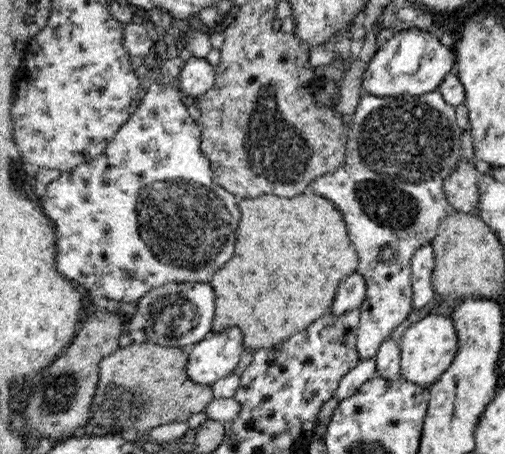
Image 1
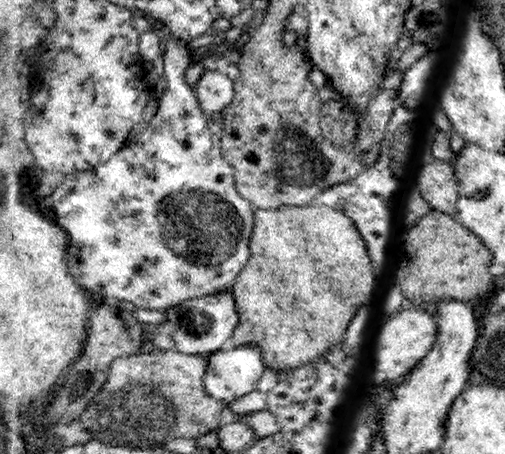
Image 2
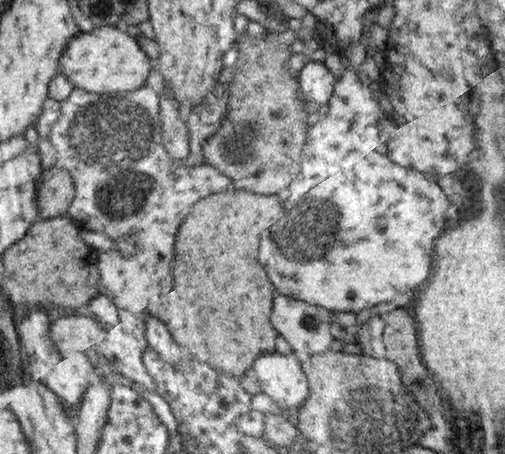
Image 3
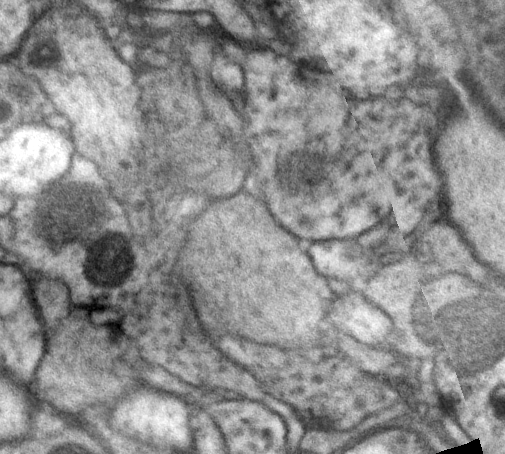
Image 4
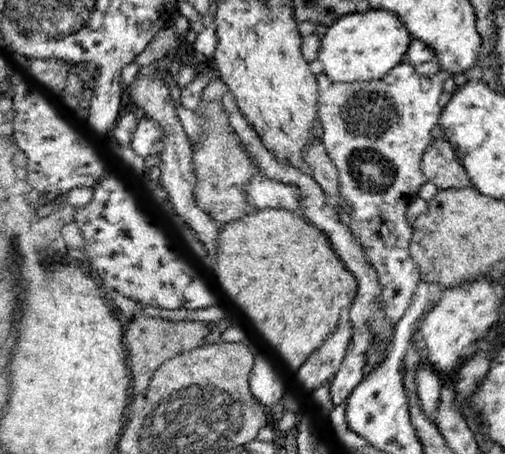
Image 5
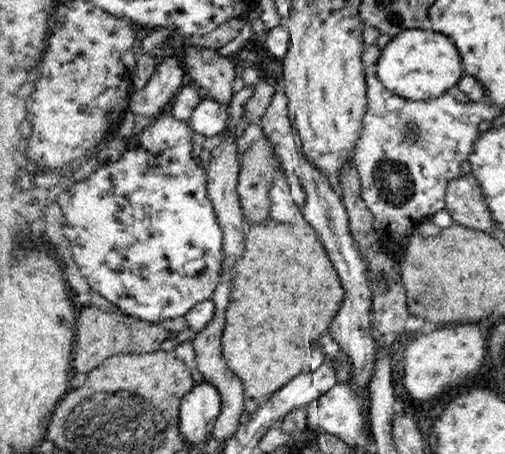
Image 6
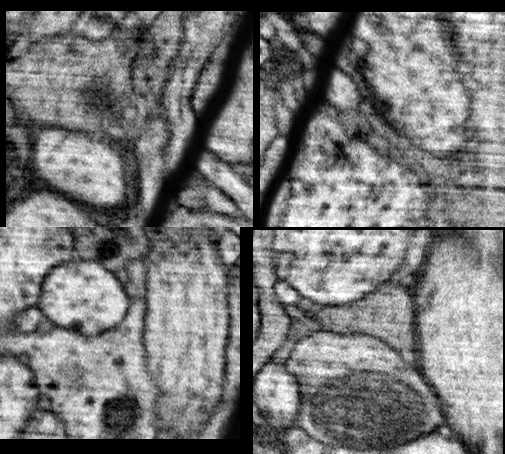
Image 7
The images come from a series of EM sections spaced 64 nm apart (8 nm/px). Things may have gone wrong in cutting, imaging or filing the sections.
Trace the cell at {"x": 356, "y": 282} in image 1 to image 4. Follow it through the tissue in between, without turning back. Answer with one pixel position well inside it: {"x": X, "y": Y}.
{"x": 242, "y": 354}

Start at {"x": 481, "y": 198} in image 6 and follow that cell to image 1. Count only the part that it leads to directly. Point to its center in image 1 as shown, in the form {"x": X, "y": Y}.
{"x": 462, "y": 187}

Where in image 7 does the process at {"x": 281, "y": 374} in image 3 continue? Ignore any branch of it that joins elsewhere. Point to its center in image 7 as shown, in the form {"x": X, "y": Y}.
{"x": 273, "y": 391}

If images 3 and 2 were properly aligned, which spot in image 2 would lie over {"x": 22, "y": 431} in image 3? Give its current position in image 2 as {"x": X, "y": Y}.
{"x": 445, "y": 413}

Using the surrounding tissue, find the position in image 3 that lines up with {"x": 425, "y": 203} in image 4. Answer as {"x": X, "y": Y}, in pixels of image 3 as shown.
{"x": 403, "y": 286}

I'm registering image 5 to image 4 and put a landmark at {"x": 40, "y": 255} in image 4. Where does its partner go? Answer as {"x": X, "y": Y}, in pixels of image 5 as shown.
{"x": 418, "y": 120}

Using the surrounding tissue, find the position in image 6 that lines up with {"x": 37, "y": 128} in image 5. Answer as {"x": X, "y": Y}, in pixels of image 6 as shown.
{"x": 49, "y": 98}

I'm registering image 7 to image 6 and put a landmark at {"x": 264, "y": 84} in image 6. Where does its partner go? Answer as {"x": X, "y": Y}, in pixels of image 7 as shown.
{"x": 272, "y": 94}

